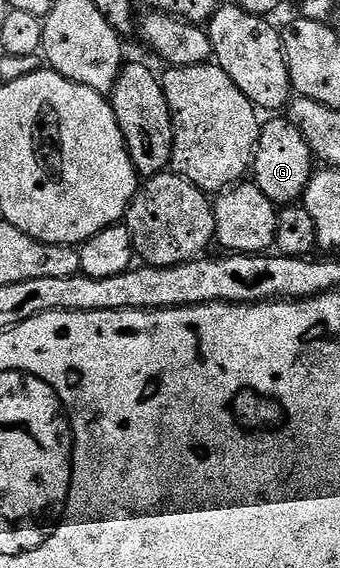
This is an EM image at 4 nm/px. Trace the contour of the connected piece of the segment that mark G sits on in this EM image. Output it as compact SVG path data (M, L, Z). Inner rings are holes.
M266 119L261 126L261 137L257 143L257 153L253 159L253 166L251 169L252 183L257 184L259 190L263 190L263 194L267 194L267 198L271 198L273 204L288 206L298 203L298 201L304 197L307 186L309 185L309 179L313 177L314 171L315 157L312 150L307 146L303 134L299 134L299 130L295 130L295 126L289 123L288 119Z

